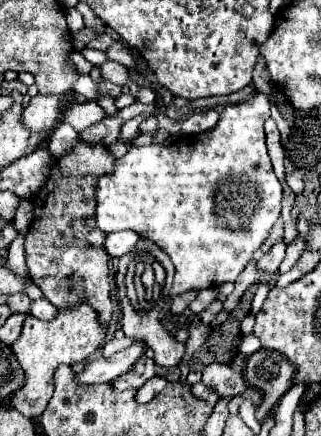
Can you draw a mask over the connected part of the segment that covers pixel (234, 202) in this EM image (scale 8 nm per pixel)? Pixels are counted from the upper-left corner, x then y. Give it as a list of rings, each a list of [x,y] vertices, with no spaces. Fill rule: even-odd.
[[[257,92],[241,104],[229,104],[213,130],[201,132],[199,136],[181,136],[169,146],[131,146],[125,156],[117,158],[115,168],[109,174],[99,176],[95,190],[97,228],[105,234],[113,230],[133,230],[161,246],[175,264],[175,280],[169,292],[171,298],[193,288],[203,290],[235,282],[279,218],[283,190],[271,168],[265,146],[263,124],[267,118],[269,100],[265,94]]]

